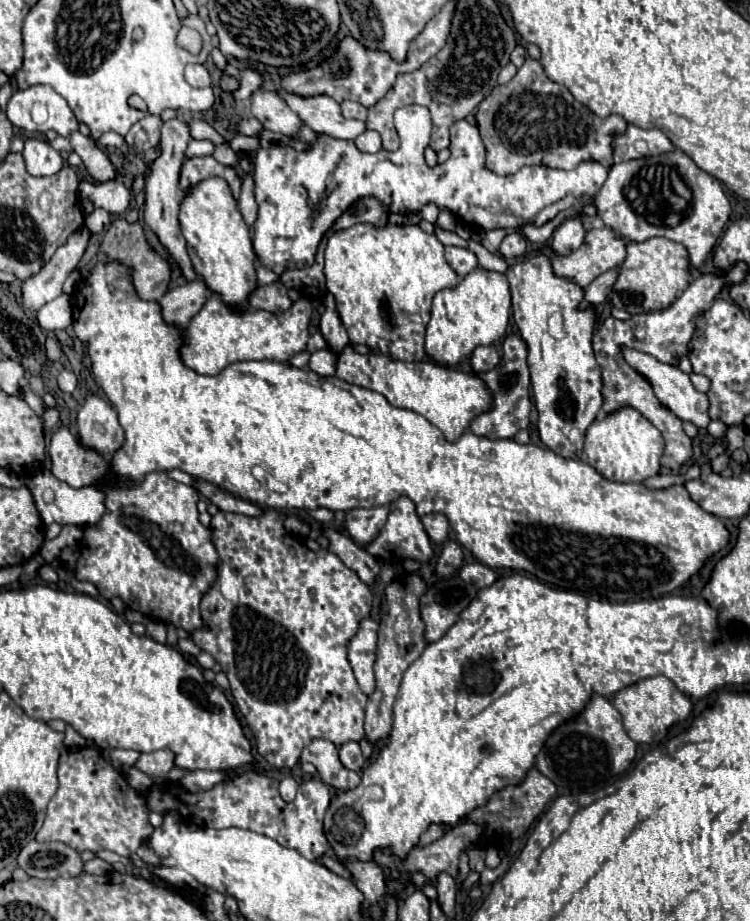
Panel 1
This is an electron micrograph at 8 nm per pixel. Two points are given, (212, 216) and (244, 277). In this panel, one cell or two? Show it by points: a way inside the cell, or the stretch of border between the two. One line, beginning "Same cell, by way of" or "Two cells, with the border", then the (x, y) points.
Same cell, by way of (231, 246)

